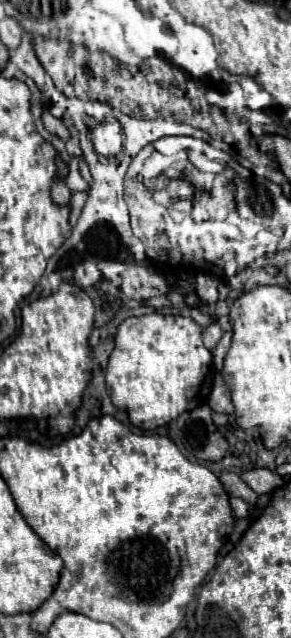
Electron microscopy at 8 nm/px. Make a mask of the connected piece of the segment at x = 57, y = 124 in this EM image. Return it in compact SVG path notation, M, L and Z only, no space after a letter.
M46 111L46 113L42 115L42 121L44 121L46 129L48 129L50 133L58 135L62 141L68 141L68 139L70 139L70 131L64 127L62 119L58 119L58 117L54 117L54 115L50 115L50 113Z

